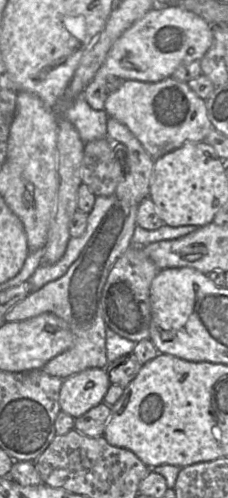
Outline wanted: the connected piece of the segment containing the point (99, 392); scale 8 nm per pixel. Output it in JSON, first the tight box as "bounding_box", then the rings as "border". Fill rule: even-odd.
{"bounding_box":[59,368,111,418],"border":[[[91,368],[63,380],[59,404],[61,411],[78,418],[104,402],[111,382],[106,369]]]}

